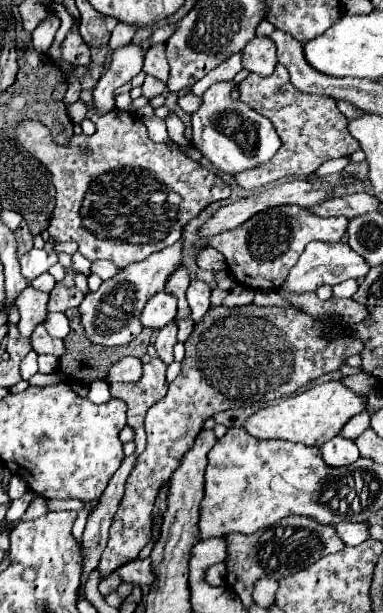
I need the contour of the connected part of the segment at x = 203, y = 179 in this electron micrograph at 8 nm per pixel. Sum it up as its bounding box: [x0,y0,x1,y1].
[16,109,232,267]

